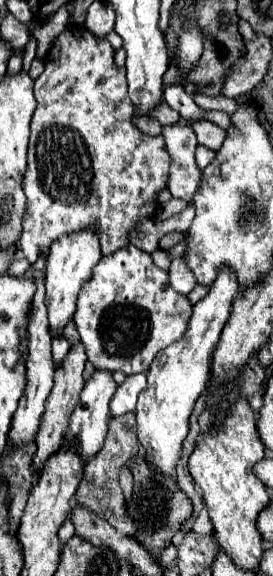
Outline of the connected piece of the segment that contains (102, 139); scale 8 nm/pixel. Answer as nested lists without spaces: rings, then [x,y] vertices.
[[[71,24],[67,26],[57,40],[53,42],[53,46],[49,48],[47,56],[43,58],[45,62],[45,72],[35,80],[35,100],[37,100],[37,108],[33,112],[31,118],[31,136],[29,136],[29,166],[23,178],[23,190],[27,196],[27,216],[23,220],[23,234],[21,234],[21,250],[25,254],[25,258],[35,264],[35,260],[39,260],[41,254],[47,254],[51,244],[55,240],[59,240],[61,236],[67,236],[71,232],[79,232],[79,230],[87,230],[91,228],[97,236],[99,236],[99,244],[101,244],[101,252],[103,256],[109,256],[111,252],[123,248],[129,244],[129,234],[131,230],[145,218],[153,218],[159,210],[157,204],[157,196],[167,188],[167,172],[171,166],[171,156],[167,156],[165,152],[165,144],[163,144],[163,136],[147,136],[143,132],[139,132],[133,124],[131,124],[131,116],[135,112],[133,102],[129,100],[127,94],[127,80],[125,80],[125,70],[115,68],[113,64],[113,46],[107,40],[101,40],[97,36],[93,36],[85,26],[81,24]]]

